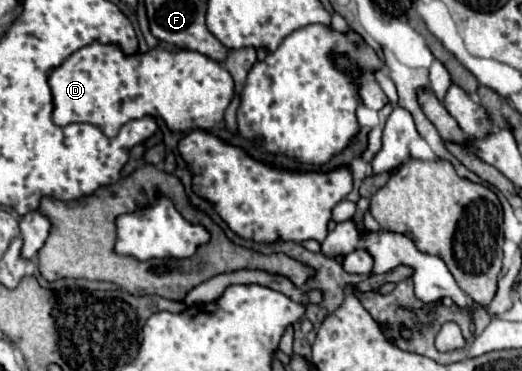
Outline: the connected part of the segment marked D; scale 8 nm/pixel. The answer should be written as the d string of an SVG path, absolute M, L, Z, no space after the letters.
M92 43L88 47L72 53L60 67L50 73L50 87L54 95L54 123L90 123L96 125L104 135L118 135L120 127L132 119L140 119L144 115L162 117L170 131L188 131L188 129L212 129L222 121L226 107L234 97L234 81L232 75L216 61L200 55L196 51L180 51L170 53L166 47L158 45L148 53L124 55L116 45Z

